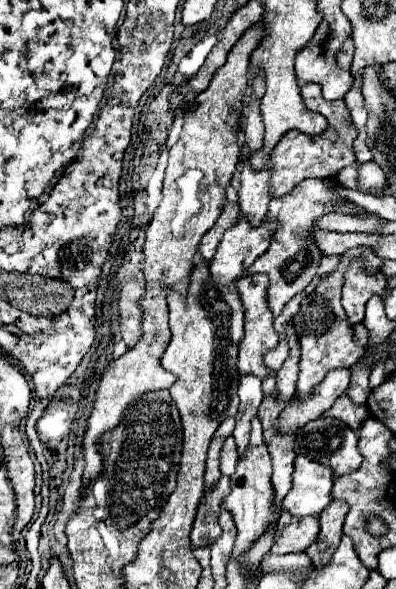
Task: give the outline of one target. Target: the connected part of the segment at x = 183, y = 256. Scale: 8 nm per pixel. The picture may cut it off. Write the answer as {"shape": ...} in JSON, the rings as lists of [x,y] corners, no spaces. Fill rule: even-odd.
{"shape":[[[265,21],[249,27],[239,43],[231,49],[227,63],[217,69],[209,87],[195,97],[193,109],[185,111],[185,123],[179,141],[169,151],[169,165],[165,169],[163,181],[163,199],[147,227],[145,239],[145,295],[139,299],[141,305],[141,329],[143,335],[135,347],[131,347],[119,359],[111,359],[109,365],[101,373],[101,381],[97,387],[95,403],[91,415],[87,419],[87,431],[83,435],[83,481],[81,493],[89,487],[91,479],[101,475],[103,471],[103,453],[101,453],[101,437],[115,429],[125,409],[139,399],[143,393],[169,389],[175,383],[175,375],[169,375],[161,365],[159,359],[169,343],[169,317],[167,317],[167,293],[171,289],[185,295],[189,285],[189,273],[197,255],[197,245],[201,237],[213,227],[219,217],[225,189],[231,183],[233,173],[237,171],[239,163],[239,147],[237,147],[237,103],[247,93],[249,85],[249,57],[253,49],[263,41],[265,35]]]}

